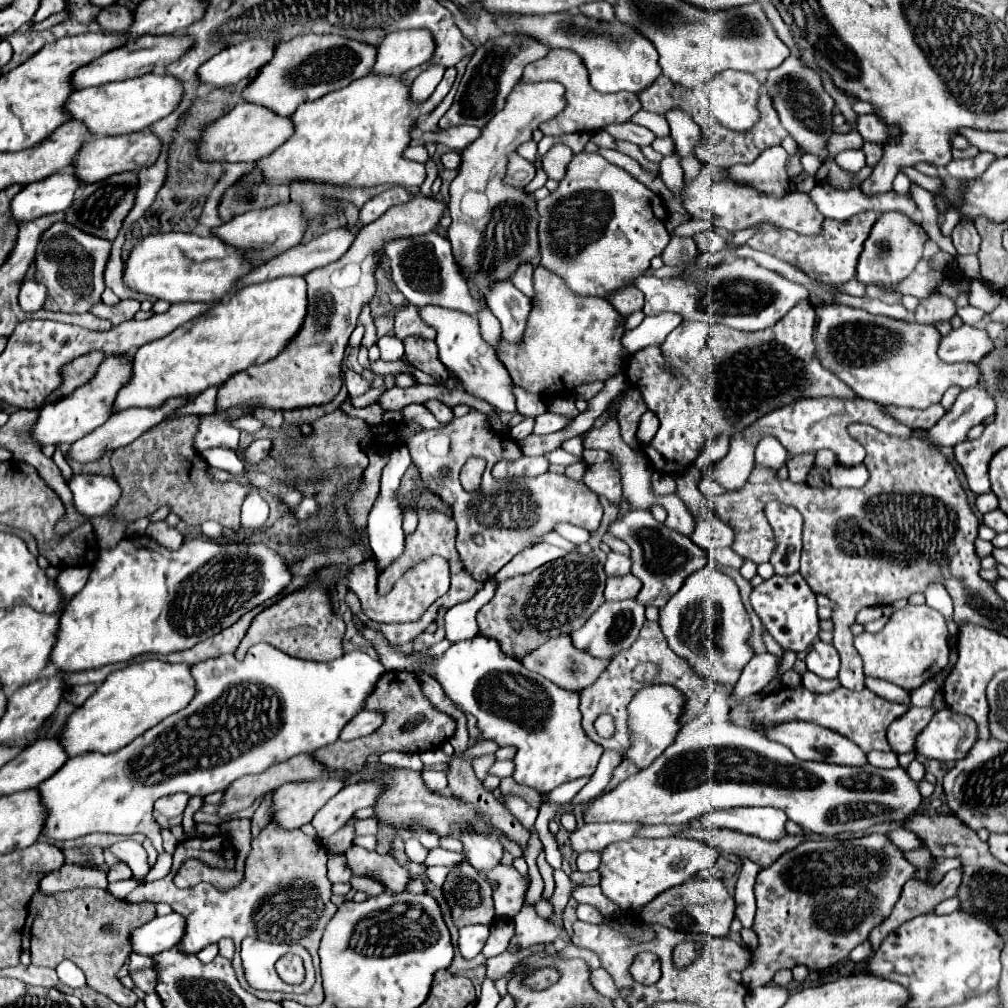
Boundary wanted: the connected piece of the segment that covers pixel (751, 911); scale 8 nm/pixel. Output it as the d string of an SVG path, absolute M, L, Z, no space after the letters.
M741 859L743 867L739 873L739 881L735 885L735 917L741 921L743 927L753 927L753 917L755 917L755 893L753 893L753 883L761 867L757 863L751 863L749 859Z

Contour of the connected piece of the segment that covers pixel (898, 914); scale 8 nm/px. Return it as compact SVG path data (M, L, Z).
M961 869L957 871L949 871L941 883L927 887L921 881L909 879L901 891L901 897L897 901L897 905L893 907L891 915L871 931L869 941L873 945L873 949L877 949L883 941L885 935L889 935L889 931L897 929L901 923L923 915L923 913L931 913L941 901L955 897L957 895L957 887L961 885Z

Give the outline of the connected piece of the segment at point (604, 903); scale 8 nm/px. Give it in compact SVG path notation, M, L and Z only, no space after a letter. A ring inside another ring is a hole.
M579 886L572 893L572 897L578 902L578 904L589 904L606 917L617 910L619 907L615 905L611 900L607 899L602 891L600 886Z

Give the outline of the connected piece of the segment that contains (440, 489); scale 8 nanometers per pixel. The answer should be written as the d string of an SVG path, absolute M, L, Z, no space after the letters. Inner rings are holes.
M471 409L465 417L455 417L445 427L433 431L421 431L407 439L411 459L421 471L425 485L437 493L453 511L457 523L457 553L465 571L477 579L491 579L503 565L507 565L517 553L539 543L541 535L551 533L557 523L571 523L587 531L595 531L601 523L603 507L599 495L595 495L583 481L567 479L557 473L543 473L541 477L517 477L517 479L493 479L491 469L501 459L521 459L521 447L515 439L503 439L497 435L487 415ZM469 457L487 459L485 479L477 491L465 491L459 483L459 471Z

